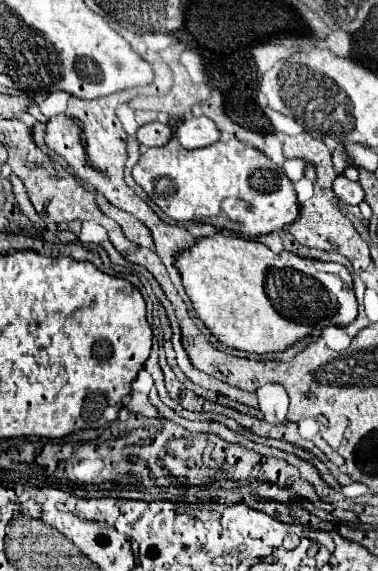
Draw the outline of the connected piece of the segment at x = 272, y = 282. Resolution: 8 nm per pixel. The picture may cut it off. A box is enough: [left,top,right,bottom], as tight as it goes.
[176,233,358,351]

